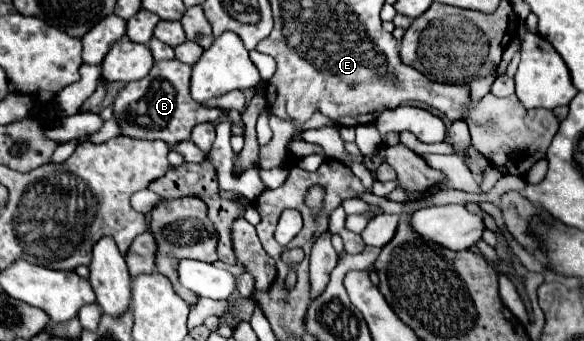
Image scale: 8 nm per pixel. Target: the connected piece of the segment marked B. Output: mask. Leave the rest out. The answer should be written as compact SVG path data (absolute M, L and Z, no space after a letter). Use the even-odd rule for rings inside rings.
M161 60L153 64L145 78L125 84L113 100L113 120L119 126L119 134L137 140L163 140L169 146L175 146L191 140L191 130L201 122L215 122L221 116L239 120L239 112L235 110L225 112L195 104L189 94L189 78L189 64L181 64L179 60Z

